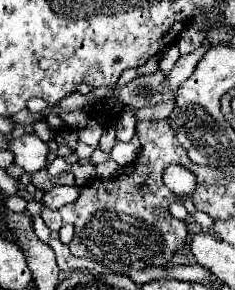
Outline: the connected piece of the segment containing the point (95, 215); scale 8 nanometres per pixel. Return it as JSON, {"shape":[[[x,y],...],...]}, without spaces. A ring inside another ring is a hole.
{"shape":[[[167,120],[161,122],[139,122],[137,136],[141,140],[139,158],[123,168],[123,174],[113,180],[95,178],[89,186],[83,188],[81,196],[59,210],[43,210],[41,218],[49,230],[57,230],[57,218],[65,218],[65,224],[73,224],[75,236],[71,240],[71,254],[85,256],[105,264],[115,272],[127,272],[131,268],[147,266],[165,266],[169,260],[153,260],[163,250],[175,250],[185,242],[185,222],[179,222],[169,214],[169,202],[179,200],[165,184],[163,172],[169,164],[181,164],[189,170],[195,170],[191,160],[185,156],[181,144],[173,136]]]}

